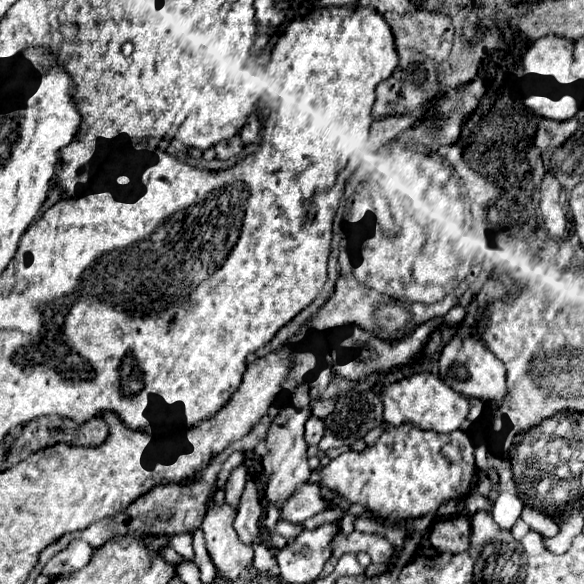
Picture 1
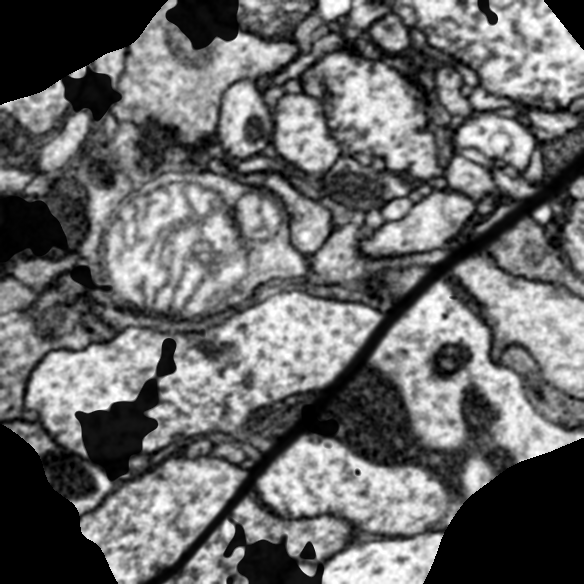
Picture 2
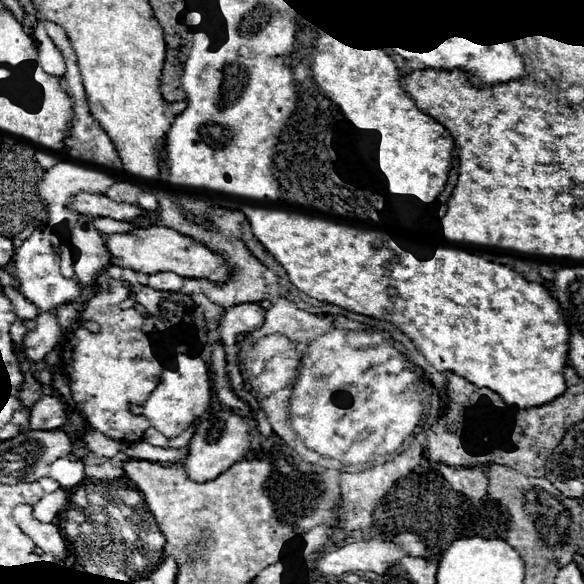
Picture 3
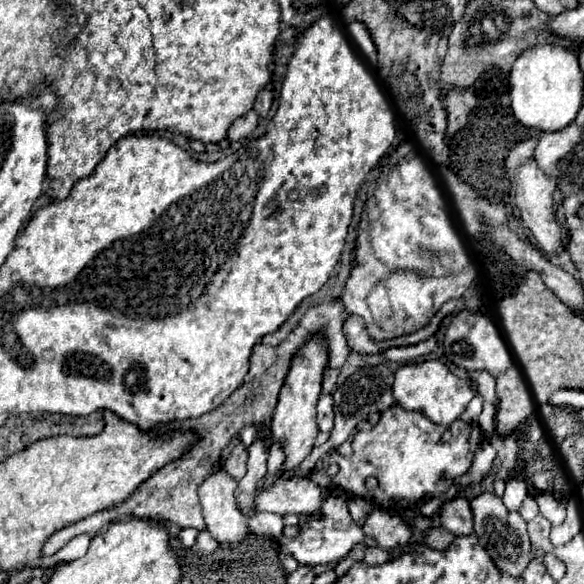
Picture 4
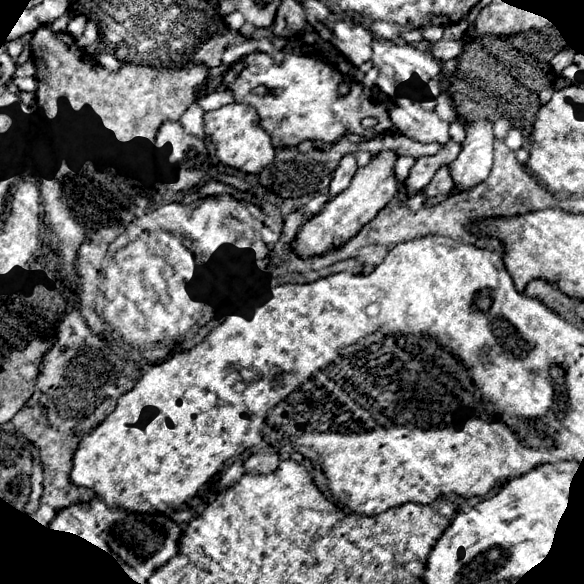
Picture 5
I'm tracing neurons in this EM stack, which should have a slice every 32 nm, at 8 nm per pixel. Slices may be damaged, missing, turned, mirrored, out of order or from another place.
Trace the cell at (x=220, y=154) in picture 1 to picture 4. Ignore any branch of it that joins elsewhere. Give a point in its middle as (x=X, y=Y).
(x=243, y=128)

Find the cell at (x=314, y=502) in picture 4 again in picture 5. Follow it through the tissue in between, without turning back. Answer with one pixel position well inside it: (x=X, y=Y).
(x=408, y=118)

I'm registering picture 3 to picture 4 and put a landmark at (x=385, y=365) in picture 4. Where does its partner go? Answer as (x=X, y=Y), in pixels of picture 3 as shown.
(x=211, y=348)

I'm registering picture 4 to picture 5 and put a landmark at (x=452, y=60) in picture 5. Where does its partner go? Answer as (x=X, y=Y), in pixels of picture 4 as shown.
(x=291, y=568)

